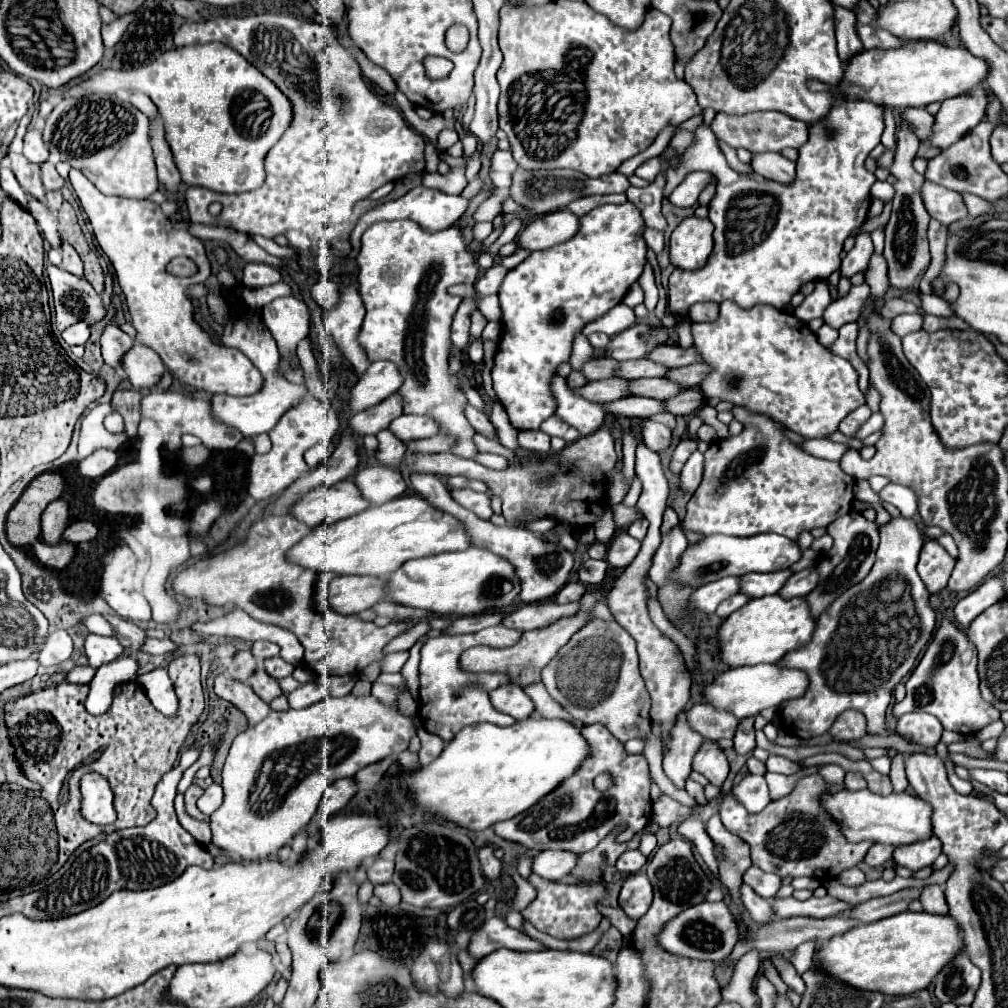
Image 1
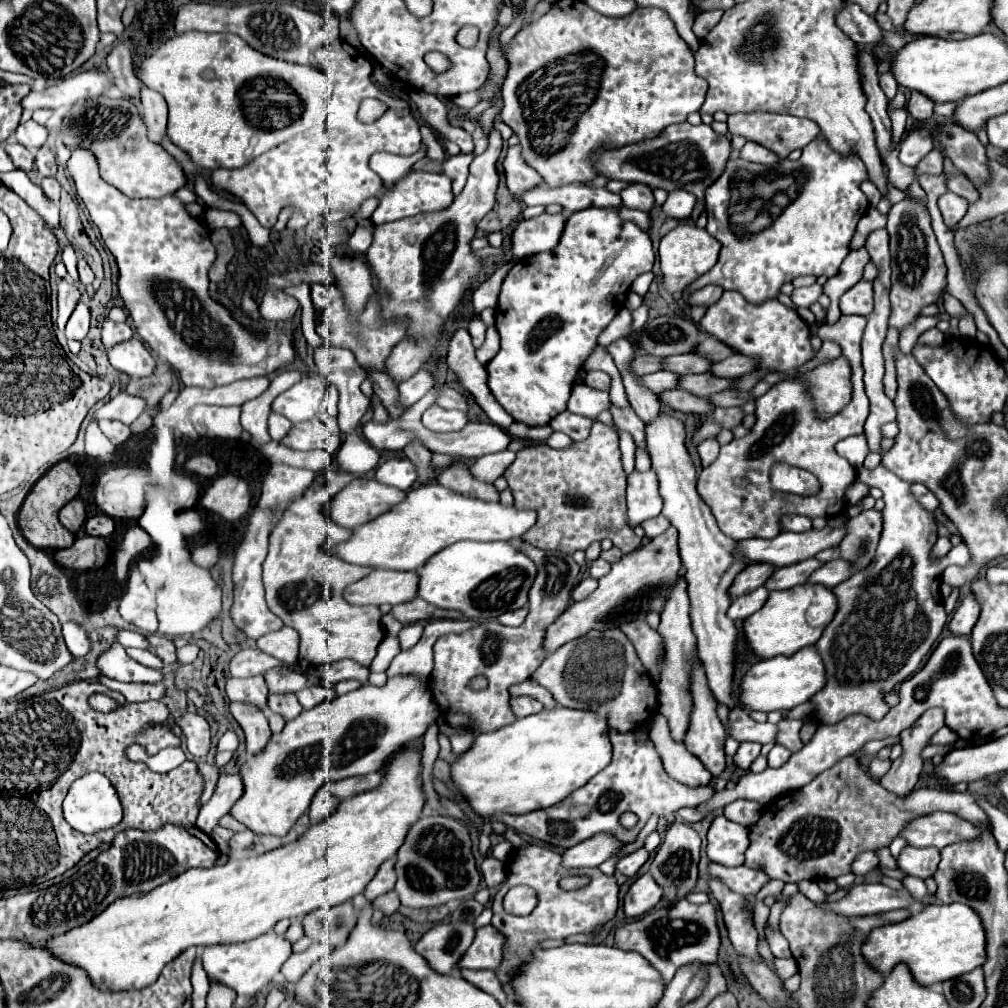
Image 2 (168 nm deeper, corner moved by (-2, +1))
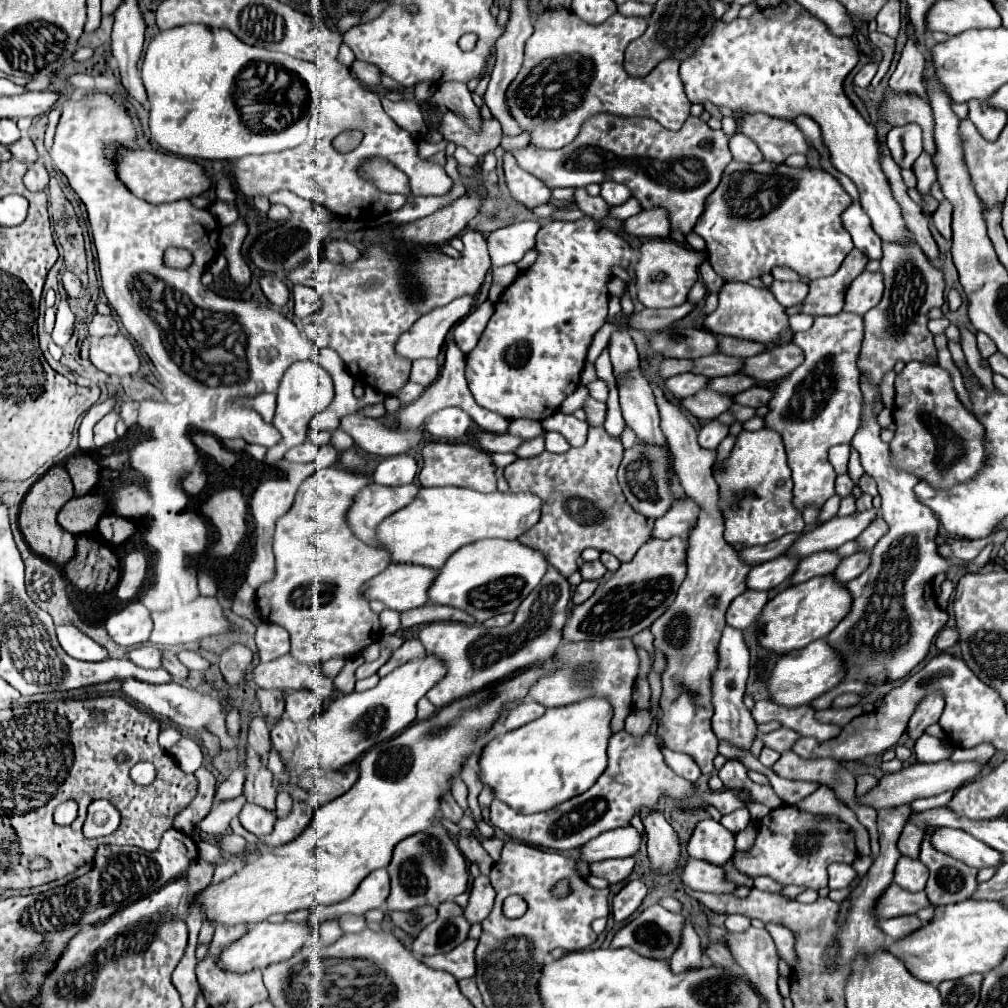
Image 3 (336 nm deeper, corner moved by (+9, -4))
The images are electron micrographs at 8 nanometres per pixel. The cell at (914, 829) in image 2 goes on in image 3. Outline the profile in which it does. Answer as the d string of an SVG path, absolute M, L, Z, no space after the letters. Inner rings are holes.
M937 828L931 836L937 850L965 862L971 868L999 868L1003 864L1003 854L989 848L971 834L955 828Z

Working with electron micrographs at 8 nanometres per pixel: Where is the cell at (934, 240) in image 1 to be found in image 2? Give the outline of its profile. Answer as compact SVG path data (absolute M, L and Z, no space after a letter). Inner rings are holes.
M944 291L944 295L942 295L942 305L944 305L944 311L948 313L948 315L952 315L952 317L960 317L962 313L964 313L964 305L956 299L956 297L952 297L948 291Z

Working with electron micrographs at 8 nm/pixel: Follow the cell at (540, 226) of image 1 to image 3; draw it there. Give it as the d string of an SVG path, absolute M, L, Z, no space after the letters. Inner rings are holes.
M517 222L491 232L487 236L491 268L517 264L527 250L535 248L535 234L539 228L539 222Z

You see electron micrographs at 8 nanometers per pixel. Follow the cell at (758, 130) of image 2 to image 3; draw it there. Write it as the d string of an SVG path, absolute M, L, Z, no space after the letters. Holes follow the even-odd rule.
M749 114L741 122L741 132L757 142L767 162L783 164L791 154L807 154L809 142L791 122L767 114Z

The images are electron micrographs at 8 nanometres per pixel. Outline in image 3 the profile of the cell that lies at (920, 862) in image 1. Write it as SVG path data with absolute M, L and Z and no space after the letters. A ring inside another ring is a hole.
M901 858L895 870L895 882L909 890L909 892L919 892L925 888L929 878L929 870L921 860L913 860L913 858Z

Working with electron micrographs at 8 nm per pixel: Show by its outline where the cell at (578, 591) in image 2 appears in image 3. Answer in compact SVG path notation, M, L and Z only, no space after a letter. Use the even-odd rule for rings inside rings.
M581 582L577 588L575 588L575 594L573 594L573 604L581 604L585 602L587 598L593 596L593 592L597 590L597 582Z

